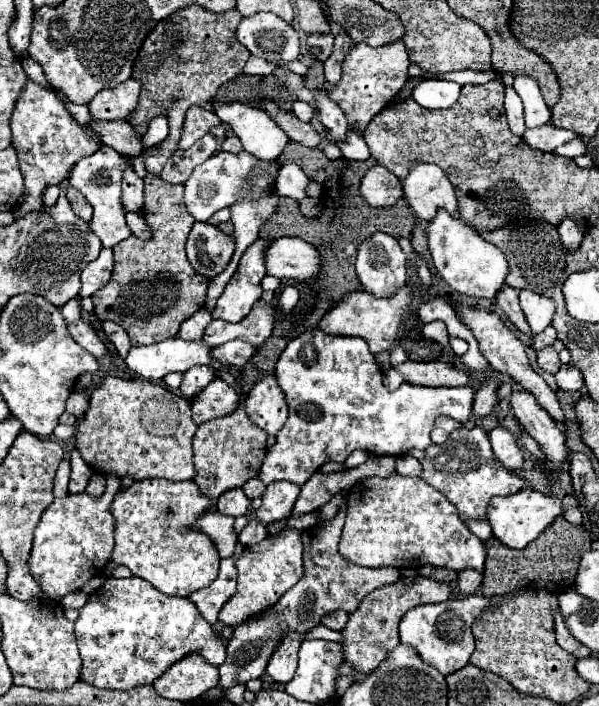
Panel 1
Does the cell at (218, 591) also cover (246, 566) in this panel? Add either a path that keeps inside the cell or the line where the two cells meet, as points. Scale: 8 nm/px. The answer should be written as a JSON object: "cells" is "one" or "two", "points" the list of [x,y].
{"cells":"two","points":[[218,625],[220,609],[237,591],[235,562],[242,554],[243,547]]}

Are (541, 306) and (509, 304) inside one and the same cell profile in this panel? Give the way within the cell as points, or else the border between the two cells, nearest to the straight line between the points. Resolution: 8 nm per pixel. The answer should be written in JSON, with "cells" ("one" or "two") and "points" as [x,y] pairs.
{"cells":"two","points":[[519,290],[519,304],[521,310],[523,311],[523,314],[525,315],[526,321],[530,324],[533,334]]}

